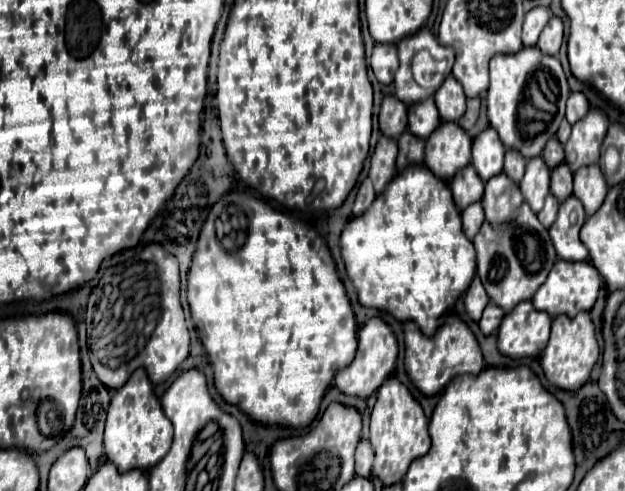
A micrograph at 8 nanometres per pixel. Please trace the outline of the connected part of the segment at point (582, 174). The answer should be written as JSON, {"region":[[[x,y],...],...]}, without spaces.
{"region":[[[590,165],[574,173],[574,197],[580,199],[588,217],[600,209],[606,193],[608,193],[608,185],[598,165]]]}

